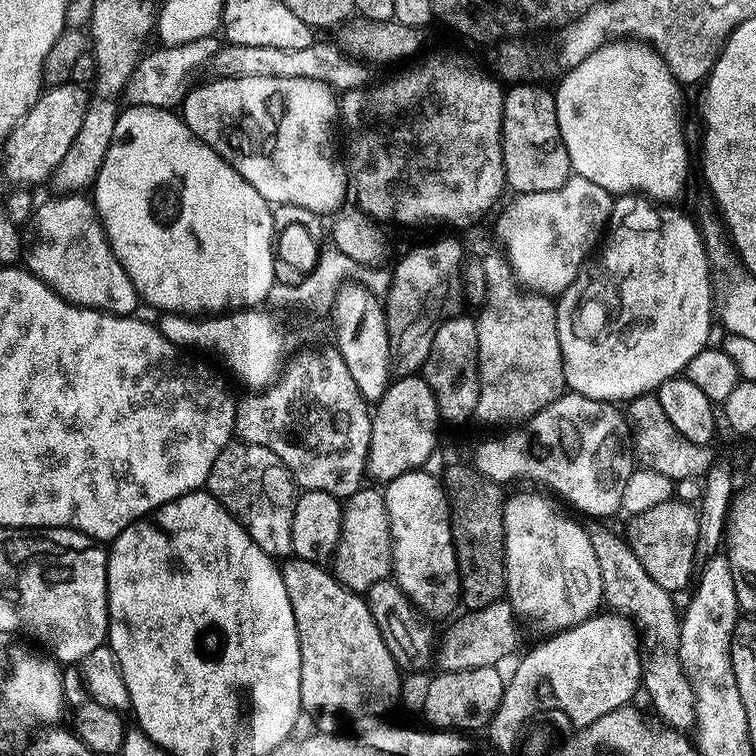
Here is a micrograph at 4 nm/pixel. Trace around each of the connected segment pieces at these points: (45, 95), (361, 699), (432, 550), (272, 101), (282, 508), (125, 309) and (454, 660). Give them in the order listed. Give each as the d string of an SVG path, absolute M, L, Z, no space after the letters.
M72 83L49 87L41 91L36 104L22 118L22 122L3 141L4 176L12 186L32 186L47 181L65 157L75 135L82 124L89 100L89 93L83 87Z
M287 559L283 563L282 571L286 594L290 598L298 630L300 707L303 715L309 716L316 723L315 731L320 734L332 734L337 731L340 720L346 719L347 716L352 720L360 720L363 716L376 716L379 712L390 711L400 700L402 672L370 614L367 599L345 588L331 571L313 564L310 560Z
M423 470L403 472L382 488L392 531L394 583L429 618L451 617L460 604L460 575L452 545L452 513L444 485Z
M226 76L212 78L209 84L198 84L185 95L182 101L184 125L203 144L213 148L239 176L246 178L246 182L250 182L250 186L254 186L254 190L258 190L258 194L262 194L262 198L266 198L269 204L273 206L293 204L294 207L305 208L308 212L328 212L328 214L335 213L343 205L340 203L344 200L344 192L346 196L346 174L338 160L338 165L336 165L336 160L332 157L332 123L335 125L338 120L338 100L331 89L318 83L317 80L306 80L304 78L234 78L233 76Z
M229 442L214 458L214 466L210 466L206 491L247 530L266 555L273 558L293 555L292 523L298 488L287 466L266 446Z
M60 194L57 200L48 200L44 205L37 207L34 212L36 237L32 245L27 245L22 260L27 271L49 288L63 296L70 304L79 304L82 308L94 308L97 312L111 312L113 316L131 316L137 310L138 297L126 270L118 262L108 244L108 235L104 232L104 225L96 213L96 205L84 194Z
M501 598L490 606L468 610L461 620L453 619L448 633L438 642L438 664L443 671L470 670L478 666L496 666L520 644L520 628L516 625L518 613L507 599Z

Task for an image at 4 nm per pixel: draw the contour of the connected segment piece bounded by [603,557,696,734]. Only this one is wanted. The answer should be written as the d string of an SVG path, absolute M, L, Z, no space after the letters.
M637 557L634 558L634 564L636 566L632 570L626 568L626 580L612 580L612 590L604 590L603 603L609 604L607 607L613 613L638 625L642 633L642 648L646 653L643 661L643 691L648 691L657 714L669 724L668 728L684 734L696 726L696 690L692 686L689 669L680 660L681 617L672 605L673 597L665 588L658 586L650 574L646 574Z

